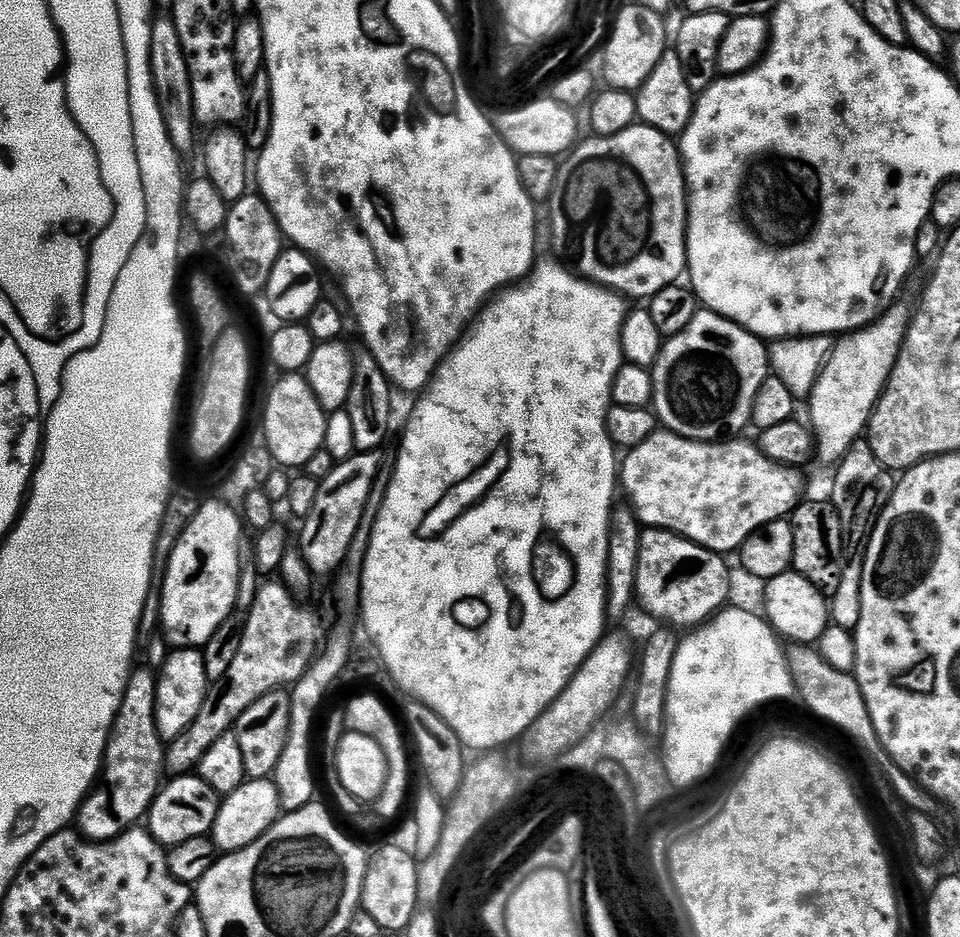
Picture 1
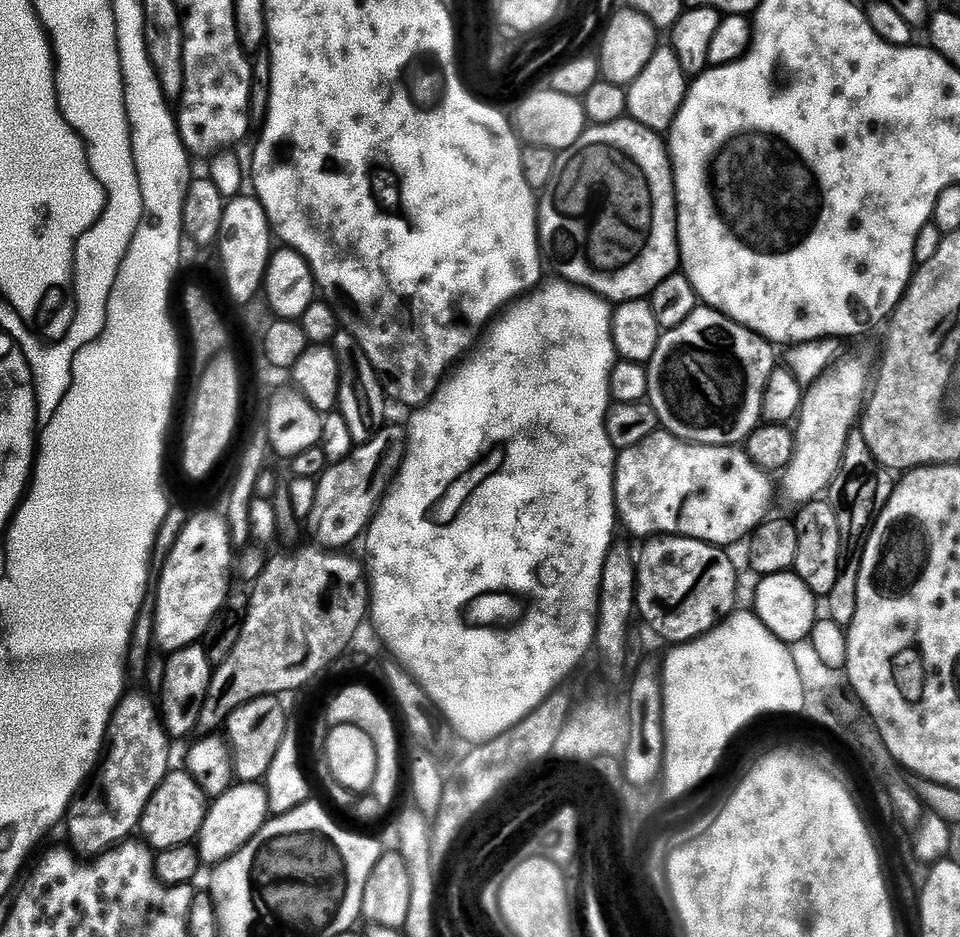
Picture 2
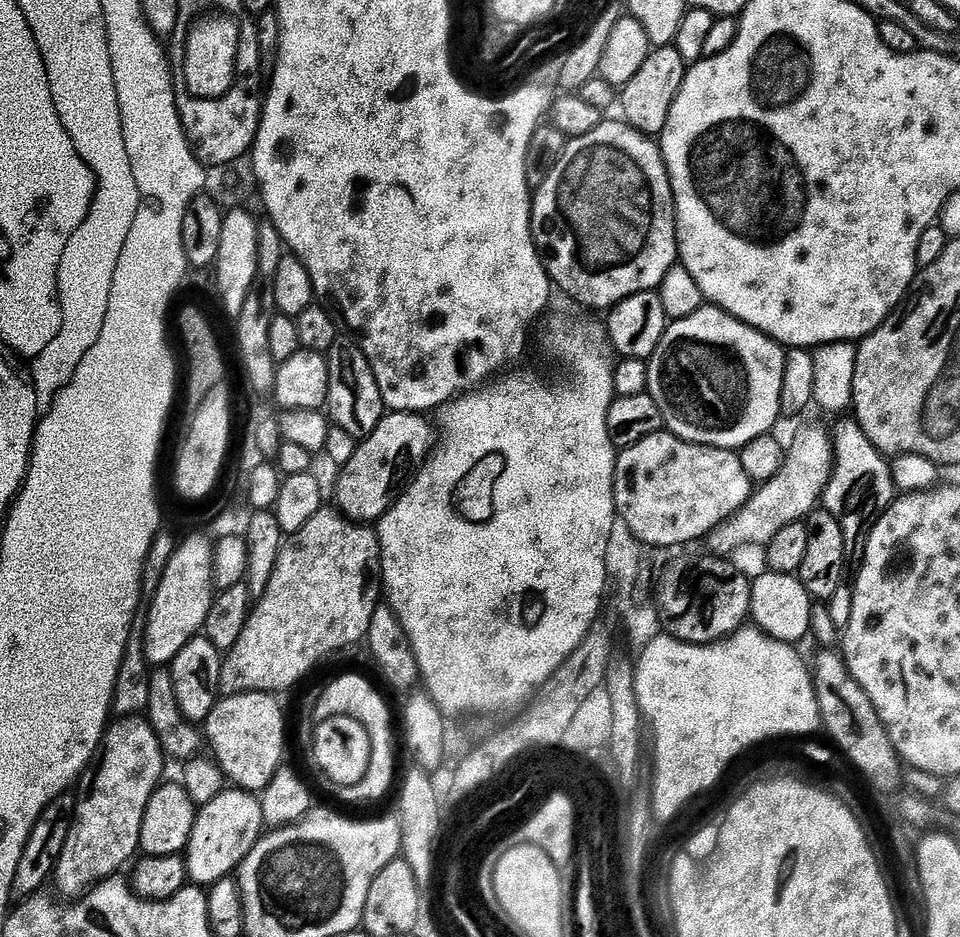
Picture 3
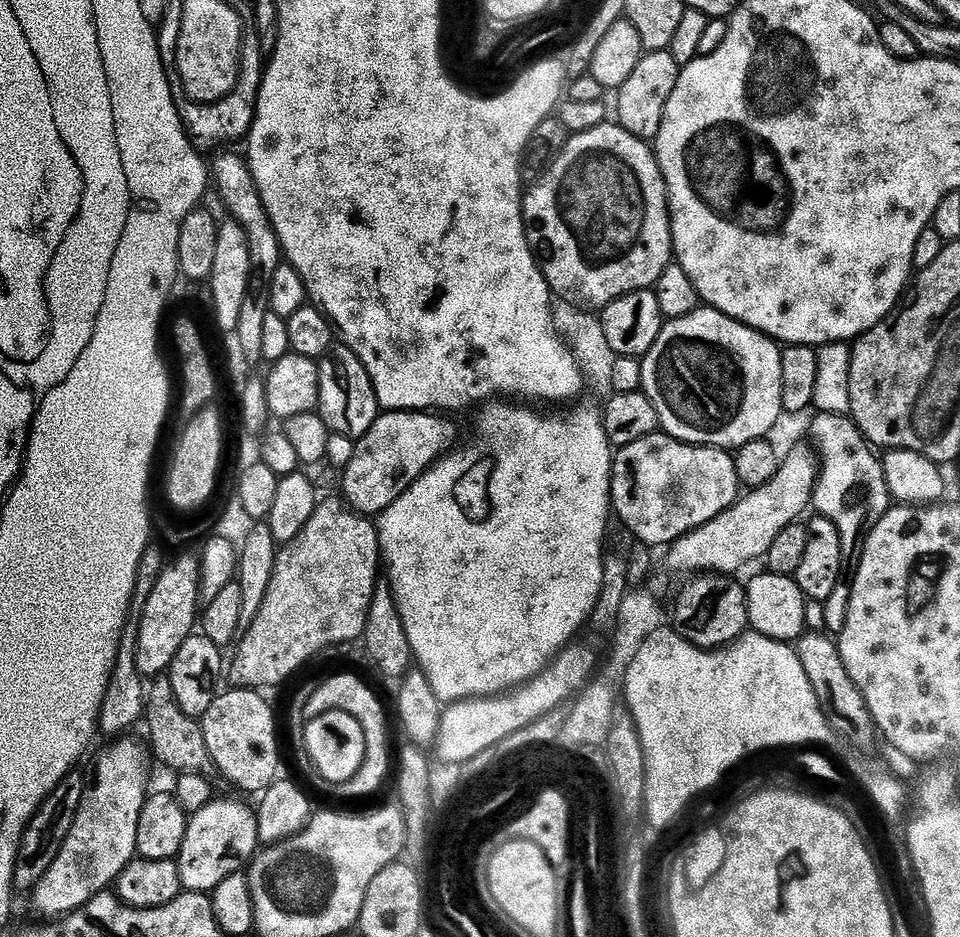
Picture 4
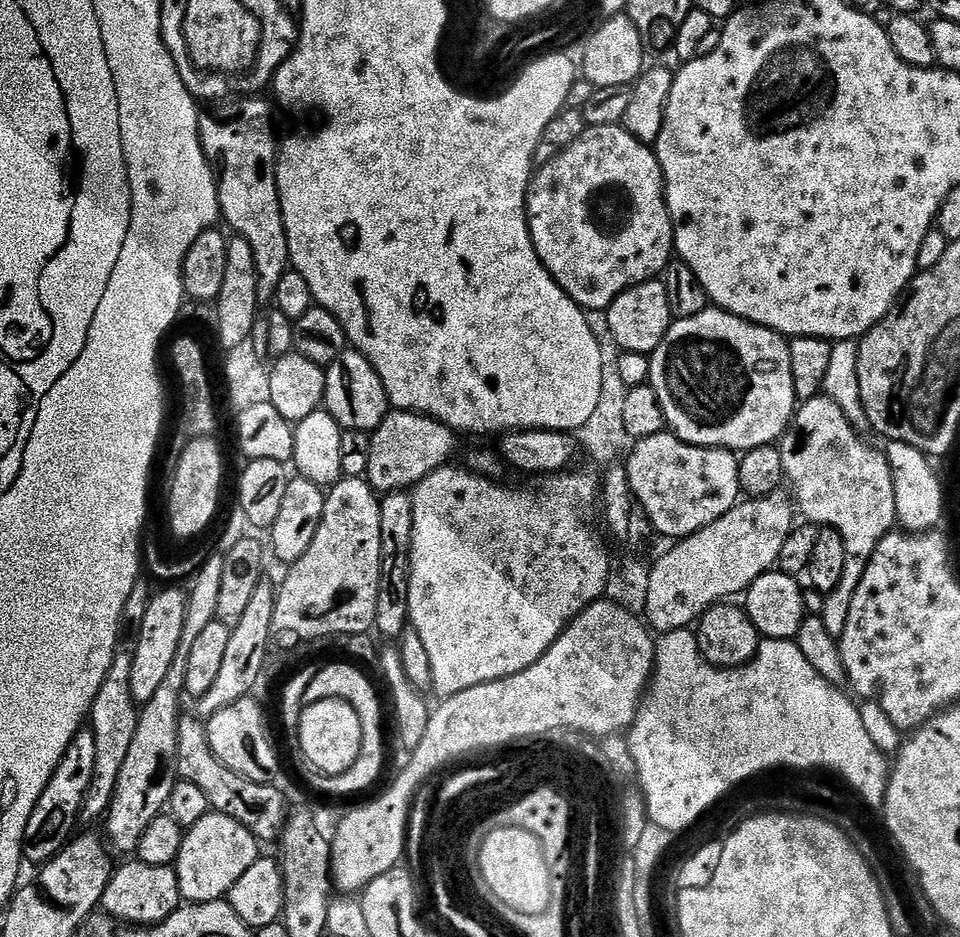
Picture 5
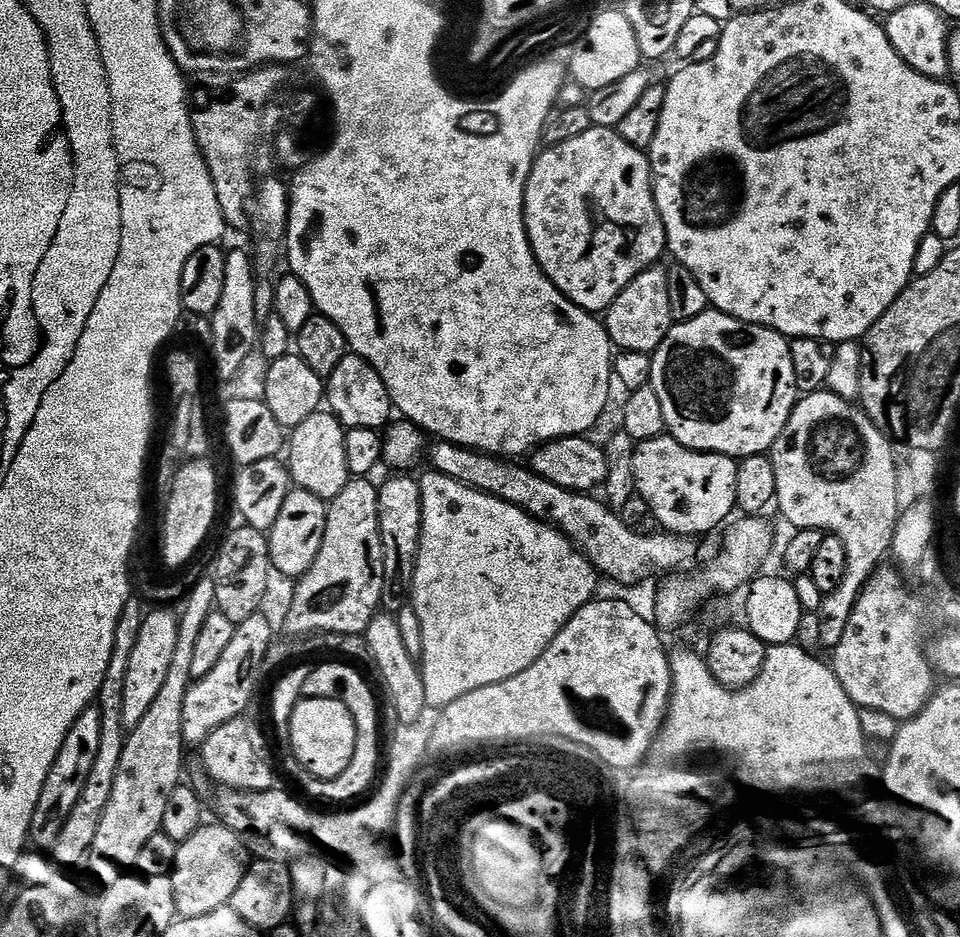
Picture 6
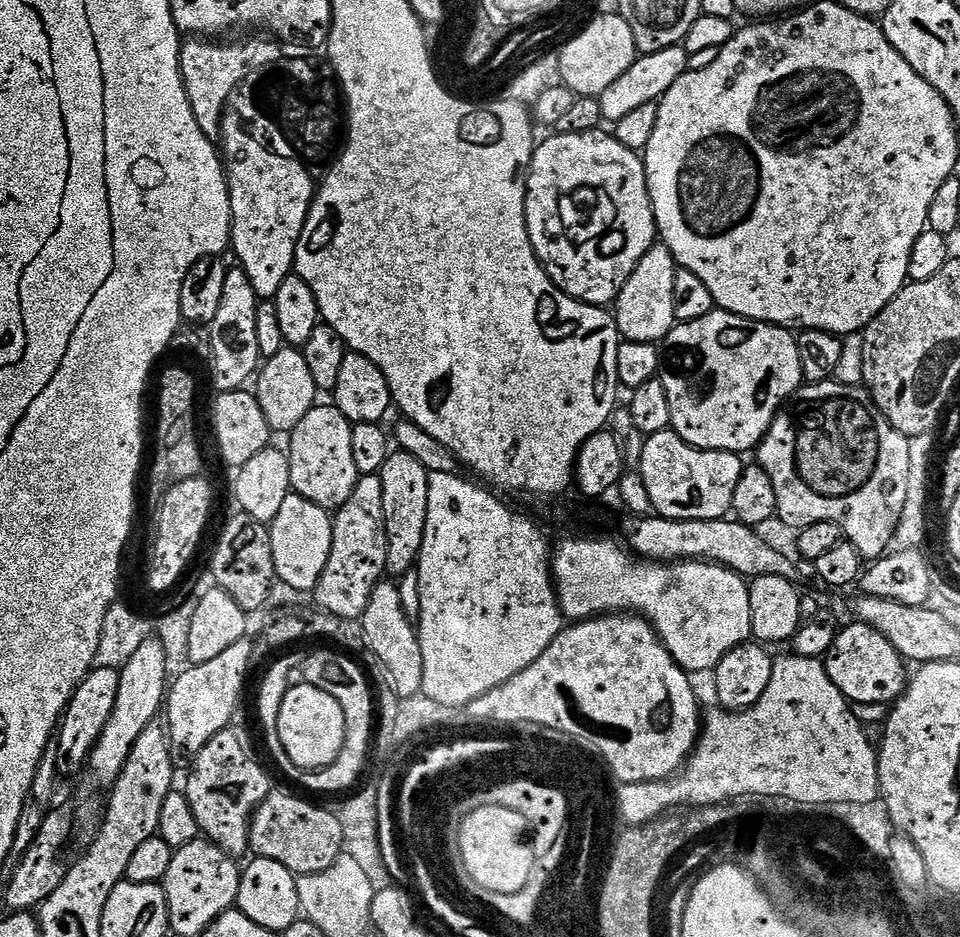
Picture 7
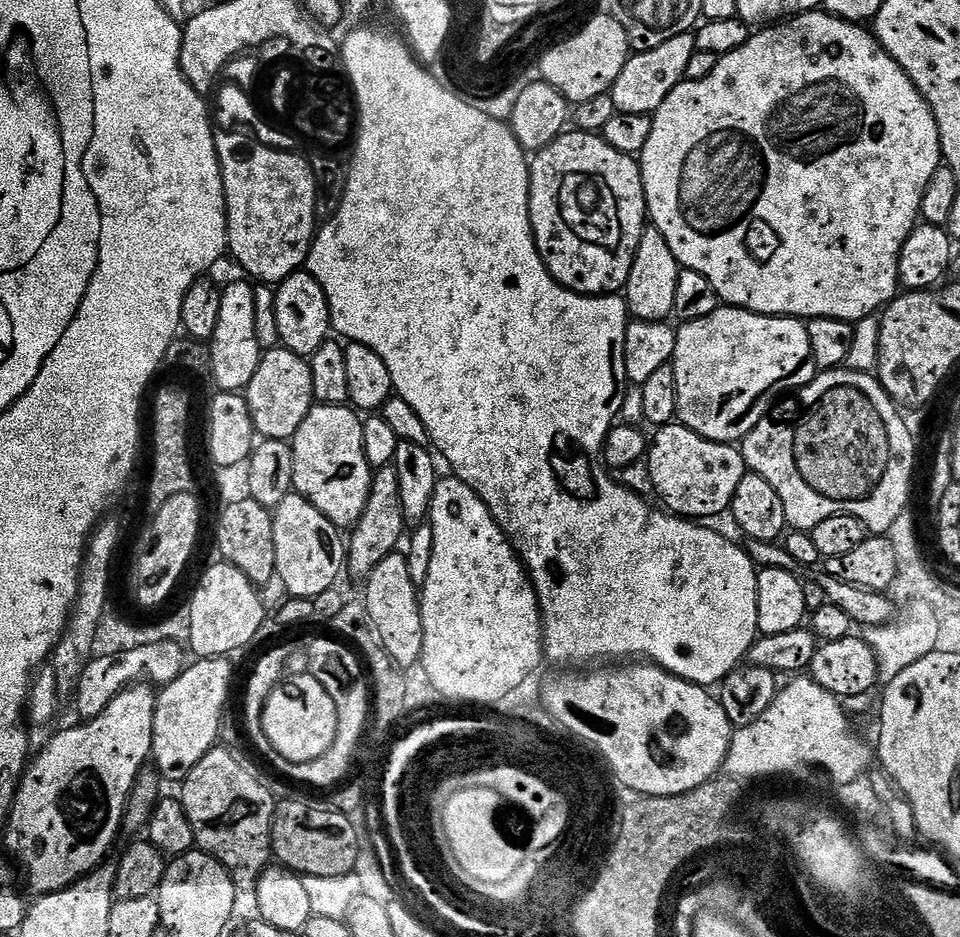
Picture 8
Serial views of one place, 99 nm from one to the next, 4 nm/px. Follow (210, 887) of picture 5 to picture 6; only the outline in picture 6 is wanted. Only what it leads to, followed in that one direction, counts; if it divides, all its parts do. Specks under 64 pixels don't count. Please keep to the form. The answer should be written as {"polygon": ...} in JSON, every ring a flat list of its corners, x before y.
{"polygon":[[219,822,201,826,186,843,176,849,176,866,170,873,176,895,176,911,183,918,198,918,225,907,246,871,245,845,236,833]]}

